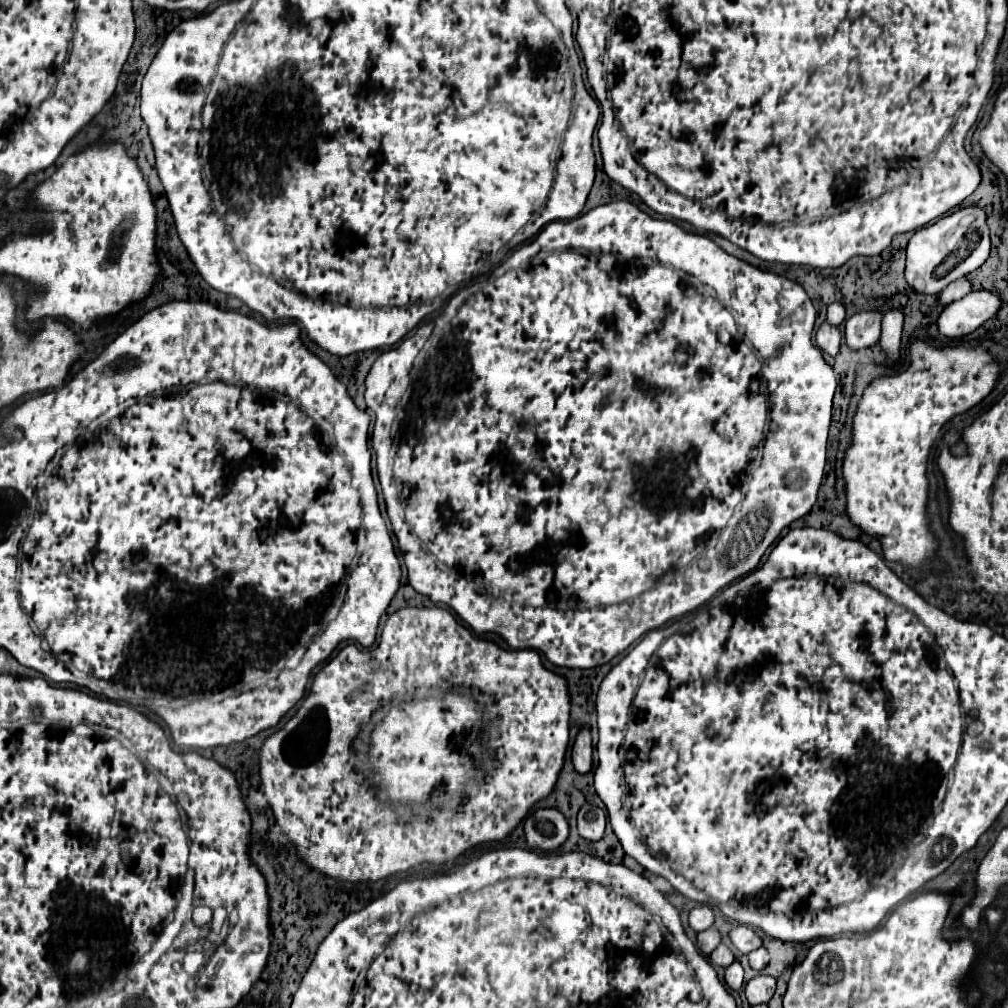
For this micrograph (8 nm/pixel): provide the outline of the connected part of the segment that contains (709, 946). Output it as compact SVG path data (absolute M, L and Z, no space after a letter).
M715 927L697 933L697 945L699 945L699 949L701 949L703 953L707 953L707 955L709 955L719 943L721 943L721 935L719 935L719 931L717 931Z

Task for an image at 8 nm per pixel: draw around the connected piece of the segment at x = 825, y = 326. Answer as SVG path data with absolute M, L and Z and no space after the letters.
M827 321L821 323L821 327L817 329L817 335L815 335L815 341L817 341L817 347L825 353L829 353L831 357L835 357L839 353L839 345L841 345L841 331L839 327L833 327L829 325Z

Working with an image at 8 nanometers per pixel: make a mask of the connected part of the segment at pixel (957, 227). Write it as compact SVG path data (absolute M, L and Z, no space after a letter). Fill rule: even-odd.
M961 207L959 211L941 217L939 221L913 233L907 245L907 269L905 279L917 291L925 295L941 293L949 283L967 277L979 269L991 251L987 213L981 207Z

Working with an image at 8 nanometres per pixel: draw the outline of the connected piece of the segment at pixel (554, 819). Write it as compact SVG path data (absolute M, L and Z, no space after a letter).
M535 809L523 819L525 841L531 849L557 849L569 835L569 825L557 809Z

